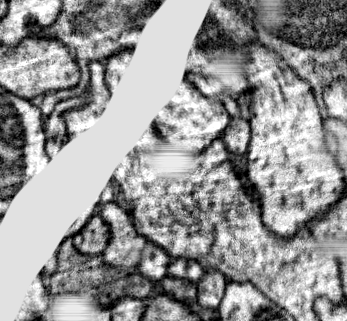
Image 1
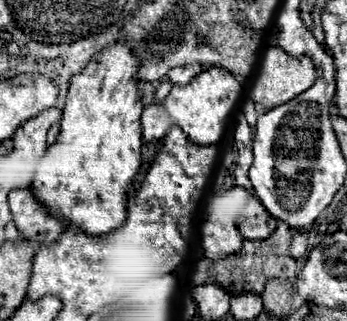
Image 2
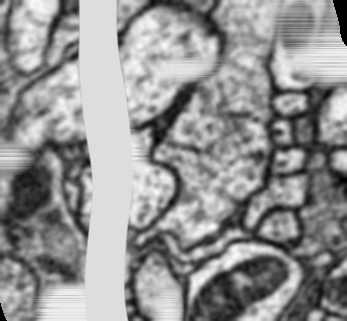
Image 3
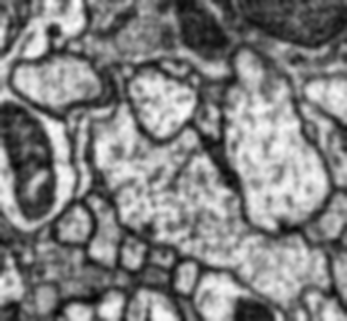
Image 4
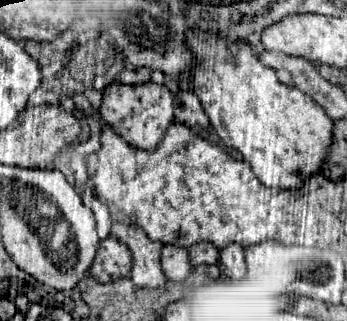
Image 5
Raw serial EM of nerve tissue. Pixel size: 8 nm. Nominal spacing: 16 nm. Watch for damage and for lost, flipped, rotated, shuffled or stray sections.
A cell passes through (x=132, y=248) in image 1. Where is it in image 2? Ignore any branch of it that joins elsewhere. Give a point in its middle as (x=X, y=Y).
(x=221, y=239)

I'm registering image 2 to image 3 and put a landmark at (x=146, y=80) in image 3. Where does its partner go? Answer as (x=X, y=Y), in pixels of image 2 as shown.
(x=101, y=153)

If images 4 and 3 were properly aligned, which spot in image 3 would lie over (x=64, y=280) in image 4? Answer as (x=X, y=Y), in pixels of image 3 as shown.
(x=336, y=214)

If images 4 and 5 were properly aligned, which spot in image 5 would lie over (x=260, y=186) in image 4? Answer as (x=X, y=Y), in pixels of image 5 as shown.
(x=263, y=148)

